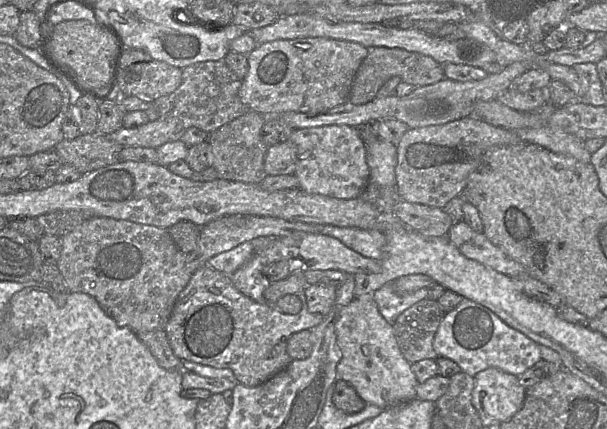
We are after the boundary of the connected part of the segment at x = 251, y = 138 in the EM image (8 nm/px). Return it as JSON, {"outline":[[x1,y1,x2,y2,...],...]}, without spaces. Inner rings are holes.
{"outline":[[250,110,209,134,207,141,213,154,212,167,217,171,219,179,259,184,267,177,264,159,269,147,264,144,261,137,261,130,265,122,263,115]]}

